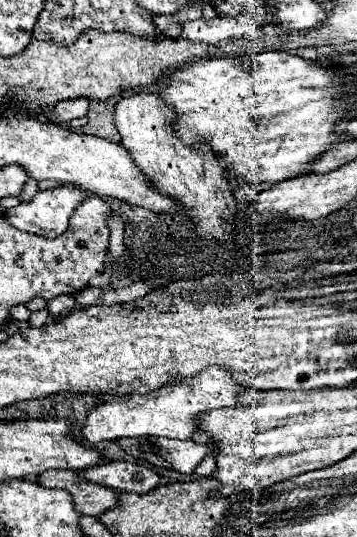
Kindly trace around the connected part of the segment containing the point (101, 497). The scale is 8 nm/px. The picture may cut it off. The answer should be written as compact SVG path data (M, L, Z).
M46 471L36 479L44 487L64 489L72 493L74 505L82 515L102 515L120 505L118 493L98 483L90 483L76 471Z

